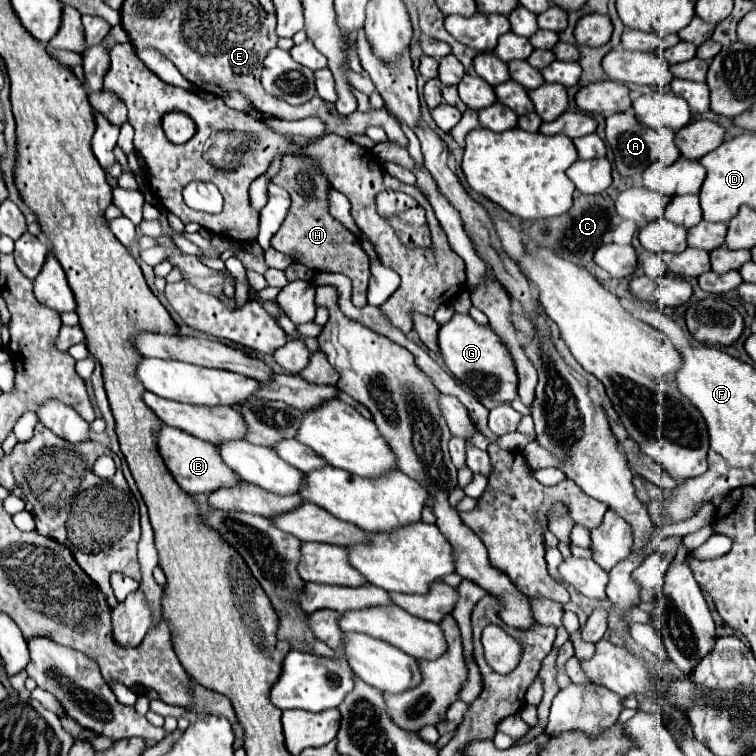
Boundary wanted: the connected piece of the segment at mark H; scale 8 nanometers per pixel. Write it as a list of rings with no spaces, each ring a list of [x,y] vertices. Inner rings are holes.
[[[285,154],[281,172],[271,180],[277,186],[283,186],[291,196],[291,208],[287,212],[287,218],[283,220],[279,232],[271,238],[271,246],[287,256],[291,256],[295,262],[305,264],[313,270],[329,270],[329,272],[341,272],[353,282],[353,304],[365,306],[367,304],[367,280],[369,280],[369,258],[365,250],[361,248],[361,242],[357,236],[353,236],[341,222],[337,222],[329,214],[329,190],[331,184],[327,176],[321,172],[317,162],[311,156],[303,154]],[[297,172],[309,172],[313,176],[317,192],[313,196],[303,194],[299,184],[295,182]]]

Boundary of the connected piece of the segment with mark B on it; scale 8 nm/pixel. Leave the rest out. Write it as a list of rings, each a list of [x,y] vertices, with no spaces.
[[[163,426],[159,432],[159,452],[167,464],[167,468],[171,470],[171,474],[175,476],[177,484],[189,492],[189,494],[207,494],[207,492],[215,492],[215,488],[225,488],[231,484],[237,484],[241,478],[237,472],[233,472],[231,468],[227,468],[223,464],[223,458],[219,456],[219,448],[211,442],[203,442],[179,428],[171,428],[171,426]]]

